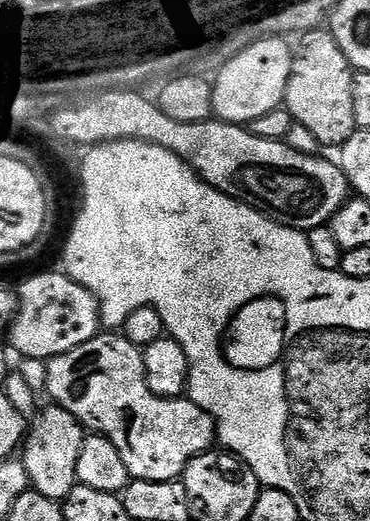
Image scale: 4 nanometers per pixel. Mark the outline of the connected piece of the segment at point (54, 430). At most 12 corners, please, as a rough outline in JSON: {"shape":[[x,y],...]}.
{"shape":[[52,406],[20,452],[31,487],[65,501],[78,484],[84,428]]}

